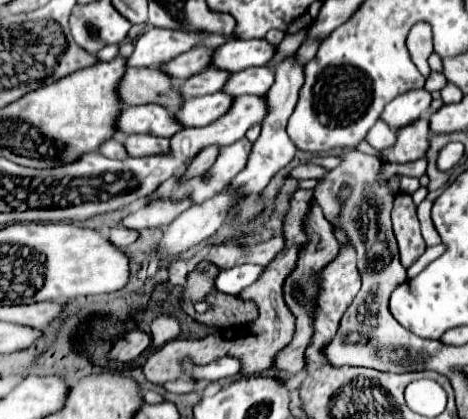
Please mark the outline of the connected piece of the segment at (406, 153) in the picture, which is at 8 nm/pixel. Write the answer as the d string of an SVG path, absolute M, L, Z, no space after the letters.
M417 119L407 129L397 131L397 145L393 149L381 151L387 163L411 163L415 159L425 157L431 141L431 129L427 119Z

